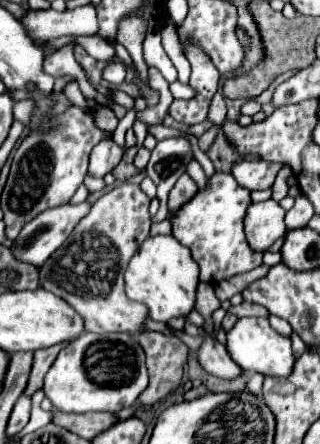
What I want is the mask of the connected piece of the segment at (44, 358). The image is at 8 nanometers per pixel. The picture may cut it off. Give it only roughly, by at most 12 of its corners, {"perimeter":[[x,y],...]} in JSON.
{"perimeter":[[66,344],[36,350],[24,396],[42,388],[44,374]]}

